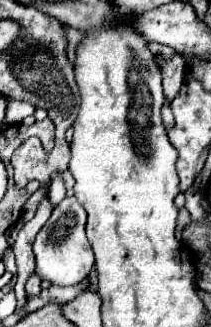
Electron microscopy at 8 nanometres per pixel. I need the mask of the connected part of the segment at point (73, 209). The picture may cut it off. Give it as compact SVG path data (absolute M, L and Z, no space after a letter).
M65 197L53 209L49 221L37 233L35 243L33 243L33 253L37 259L37 273L43 281L49 281L51 285L67 287L67 285L75 285L83 281L89 275L89 271L95 265L95 259L93 259L93 251L85 235L85 219L87 219L87 213L75 197Z

